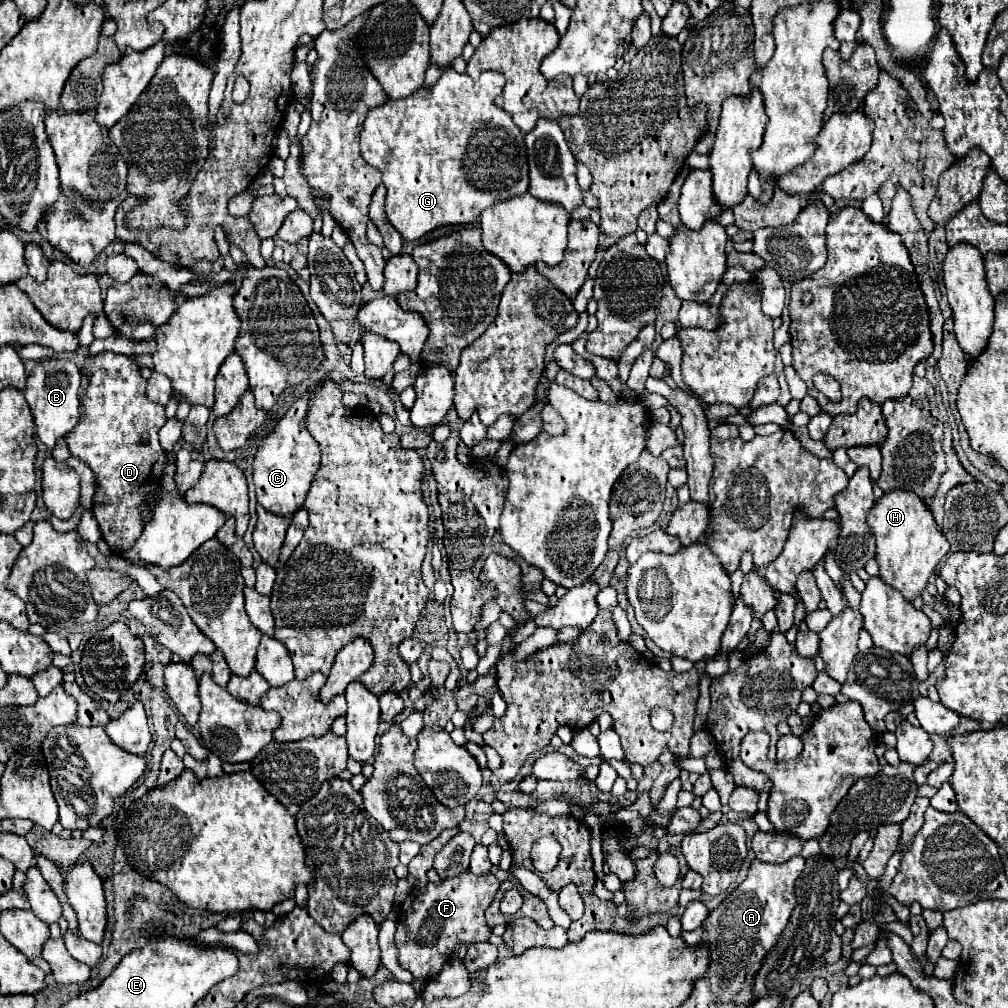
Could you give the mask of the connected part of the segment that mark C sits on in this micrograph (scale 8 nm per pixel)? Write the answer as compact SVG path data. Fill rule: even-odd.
M323 382L311 384L309 390L287 410L287 414L277 422L273 432L267 434L261 446L257 448L253 460L253 482L257 488L257 502L265 510L273 510L273 514L291 516L297 508L301 508L307 490L319 470L319 446L315 438L307 432L305 414L309 408L309 398L313 398L315 390L321 386Z

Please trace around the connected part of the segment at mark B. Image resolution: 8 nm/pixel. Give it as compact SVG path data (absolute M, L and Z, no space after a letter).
M47 358L35 364L31 376L27 378L25 400L33 412L37 436L47 448L55 446L57 438L63 438L69 430L73 430L79 422L79 386L81 386L81 372L75 362Z

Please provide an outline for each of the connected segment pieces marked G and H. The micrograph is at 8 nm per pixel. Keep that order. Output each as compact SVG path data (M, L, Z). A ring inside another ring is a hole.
M447 68L431 88L421 88L409 98L387 100L369 110L359 134L361 154L371 166L381 170L387 188L385 214L405 240L419 240L443 224L475 222L487 206L527 192L529 170L523 132L513 124L511 116L493 102L503 86L505 78L501 72L481 72L475 82L467 74Z
M907 490L885 492L869 510L867 524L871 526L877 540L875 560L879 564L881 580L897 588L905 596L905 600L911 602L925 590L925 584L933 576L939 560L947 554L947 538L937 528L927 504L917 498L917 494Z

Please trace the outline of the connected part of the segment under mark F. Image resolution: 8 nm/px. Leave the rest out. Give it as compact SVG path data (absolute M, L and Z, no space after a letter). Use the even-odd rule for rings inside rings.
M471 870L455 878L445 878L439 884L429 882L423 888L415 888L401 906L395 932L401 968L409 970L419 980L433 980L441 974L443 964L451 958L459 942L471 944L489 940L491 928L485 922L485 910L493 902L497 890L499 880L493 874L477 876Z

